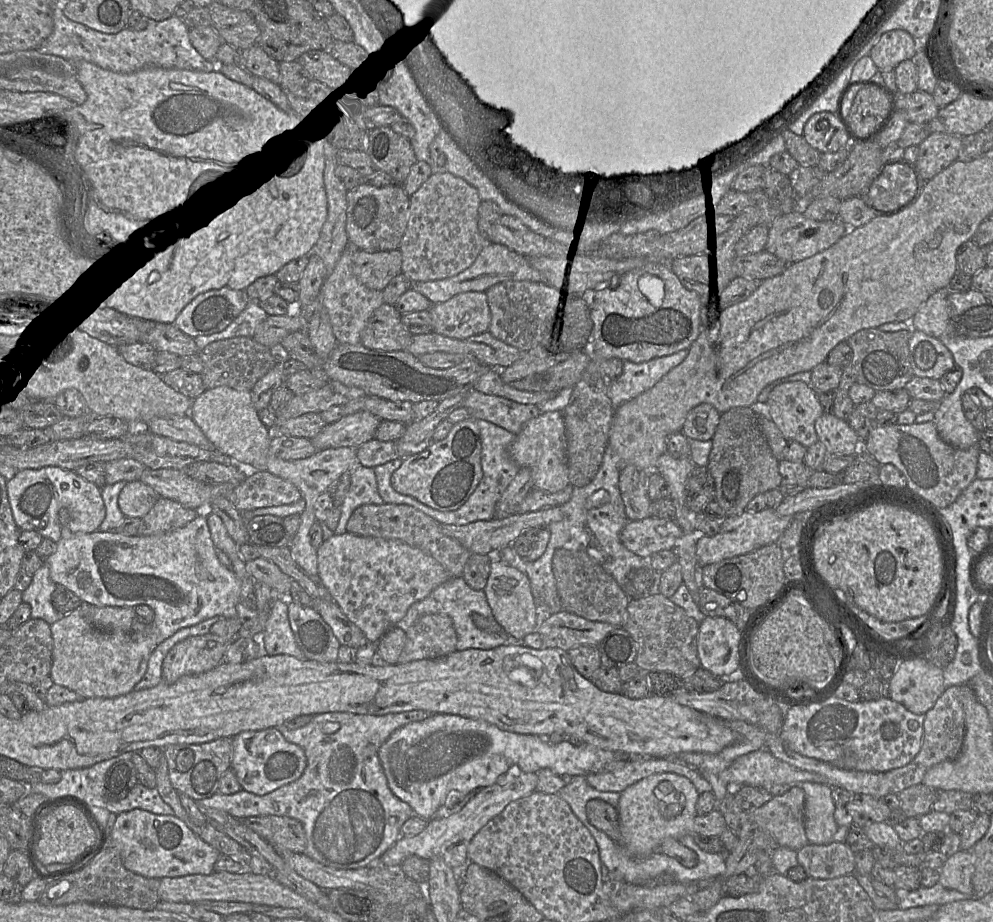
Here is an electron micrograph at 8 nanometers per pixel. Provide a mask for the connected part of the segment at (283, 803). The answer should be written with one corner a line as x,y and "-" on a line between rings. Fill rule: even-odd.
421,710
386,715
327,712
313,715
310,722
301,728
290,730
284,725
277,726
285,740
304,750
307,765
300,778
265,795
256,795
243,789
234,794
217,792
209,798
198,800
197,805
201,809
225,811
238,819
266,815
296,819
302,824
306,834
304,854
313,860
337,869
357,869
373,865
400,838
401,827
414,815
412,808
398,799
388,787
379,760
379,749
396,730
409,723
422,721
430,715
429,712
-
327,723
336,724
332,733
323,731

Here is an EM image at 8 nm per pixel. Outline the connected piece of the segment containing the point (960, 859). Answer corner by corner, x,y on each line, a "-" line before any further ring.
959,850
947,859
939,871
938,883
942,886
973,895
974,857
971,850

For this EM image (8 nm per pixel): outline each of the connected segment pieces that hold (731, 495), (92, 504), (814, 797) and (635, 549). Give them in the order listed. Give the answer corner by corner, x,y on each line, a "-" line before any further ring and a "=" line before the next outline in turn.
734,407
721,413
715,434
712,438
712,448
709,454
707,468
714,479
715,500
724,509
726,516
739,515
746,511
746,506
757,494
779,488
781,474
779,460
772,453
771,448
762,431
760,418
751,407
=
60,466
19,470
7,481
6,488
13,518
19,530
34,530
43,538
49,538
54,542
62,537
62,525
59,521
59,511
62,508
69,511
68,529
74,534
97,531
106,515
101,496
102,488
78,475
74,470
=
810,781
796,786
800,786
805,793
804,826
808,842
815,845
831,843
838,829
834,819
832,787
=
648,516
629,520
621,532
623,545
634,554
649,558
653,553
673,549
683,531
674,520

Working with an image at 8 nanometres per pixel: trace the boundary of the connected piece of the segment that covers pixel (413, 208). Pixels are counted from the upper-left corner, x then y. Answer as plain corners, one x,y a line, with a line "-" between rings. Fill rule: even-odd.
449,173
432,174
410,196
408,225
399,250
402,273
412,283
450,278
474,263
488,243
478,227
481,203
474,187

